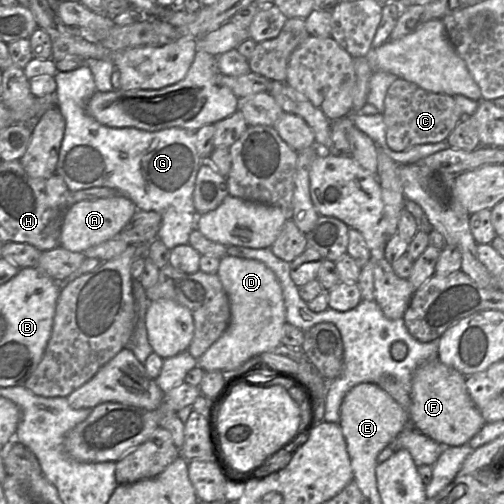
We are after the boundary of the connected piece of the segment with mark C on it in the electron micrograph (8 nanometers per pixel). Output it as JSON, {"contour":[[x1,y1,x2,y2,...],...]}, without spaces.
{"contour":[[398,78,389,87,384,106,386,141,394,151,404,151,415,145,446,141,464,118,454,96,427,91,418,85]]}

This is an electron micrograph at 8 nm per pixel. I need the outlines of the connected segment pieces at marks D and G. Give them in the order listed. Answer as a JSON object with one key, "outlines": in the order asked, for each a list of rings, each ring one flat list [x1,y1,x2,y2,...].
{"outlines":[[[234,256,220,259,217,275,230,301,230,322,224,333,197,359,204,371,234,371,254,356,281,344,286,309,281,286,264,263]],[[86,65,71,71,58,71,55,103,65,119,65,132,61,142,55,174,61,176,71,192,92,187,109,187,118,190,134,202,140,211,155,211,161,217,157,238,171,250,178,245,188,244,190,233,195,229,199,215,195,209,193,192,196,176,204,162,195,146,195,131,182,128,168,128,159,131,145,131,133,127,112,128,102,125,87,112,87,104,97,91,93,74]]]}

